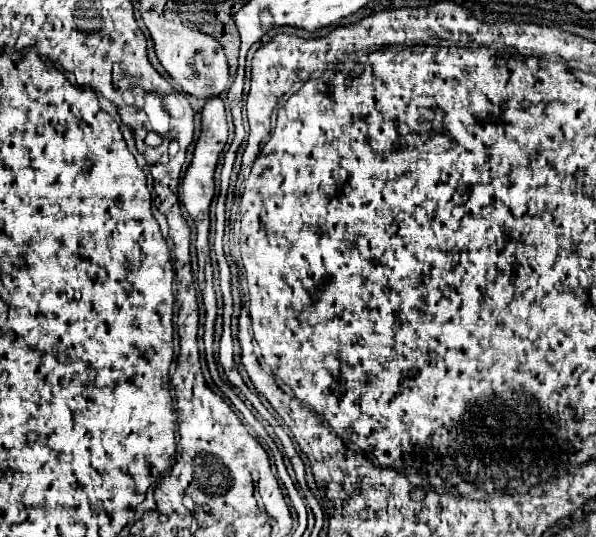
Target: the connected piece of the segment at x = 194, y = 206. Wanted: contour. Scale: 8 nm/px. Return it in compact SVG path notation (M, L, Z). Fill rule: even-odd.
M210 98L202 110L202 130L200 130L200 138L196 142L194 148L194 156L192 162L184 174L181 183L181 196L184 208L188 210L188 214L192 216L194 224L196 224L196 250L198 250L198 280L202 280L200 290L204 296L204 308L206 308L206 322L204 322L204 348L206 348L206 362L208 362L208 370L210 376L214 380L214 384L224 390L228 388L228 384L220 378L218 374L218 366L214 360L214 322L216 322L216 314L218 314L218 302L216 302L216 292L214 292L214 270L212 270L212 262L210 262L210 250L208 250L208 230L210 230L210 202L214 198L214 170L218 164L218 156L224 150L228 140L228 124L226 124L226 112L224 112L224 104L220 98Z

